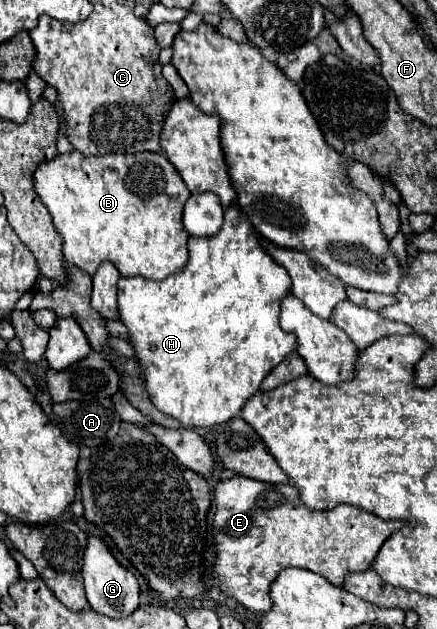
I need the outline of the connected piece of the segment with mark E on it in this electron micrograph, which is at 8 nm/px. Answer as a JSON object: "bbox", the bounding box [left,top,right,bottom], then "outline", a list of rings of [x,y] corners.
{"bbox":[213,476,405,612],"outline":[[[233,476],[229,480],[221,480],[215,484],[213,490],[217,514],[217,538],[215,538],[215,560],[213,560],[213,576],[219,580],[219,590],[229,598],[235,598],[241,606],[253,612],[267,612],[271,608],[269,600],[269,586],[277,578],[283,568],[307,568],[311,572],[321,574],[333,586],[343,584],[343,576],[347,572],[363,572],[371,566],[373,558],[377,556],[383,542],[399,530],[405,522],[403,520],[381,520],[371,512],[365,512],[355,506],[339,504],[333,510],[309,510],[295,486],[291,484],[267,484],[251,478]]]}

